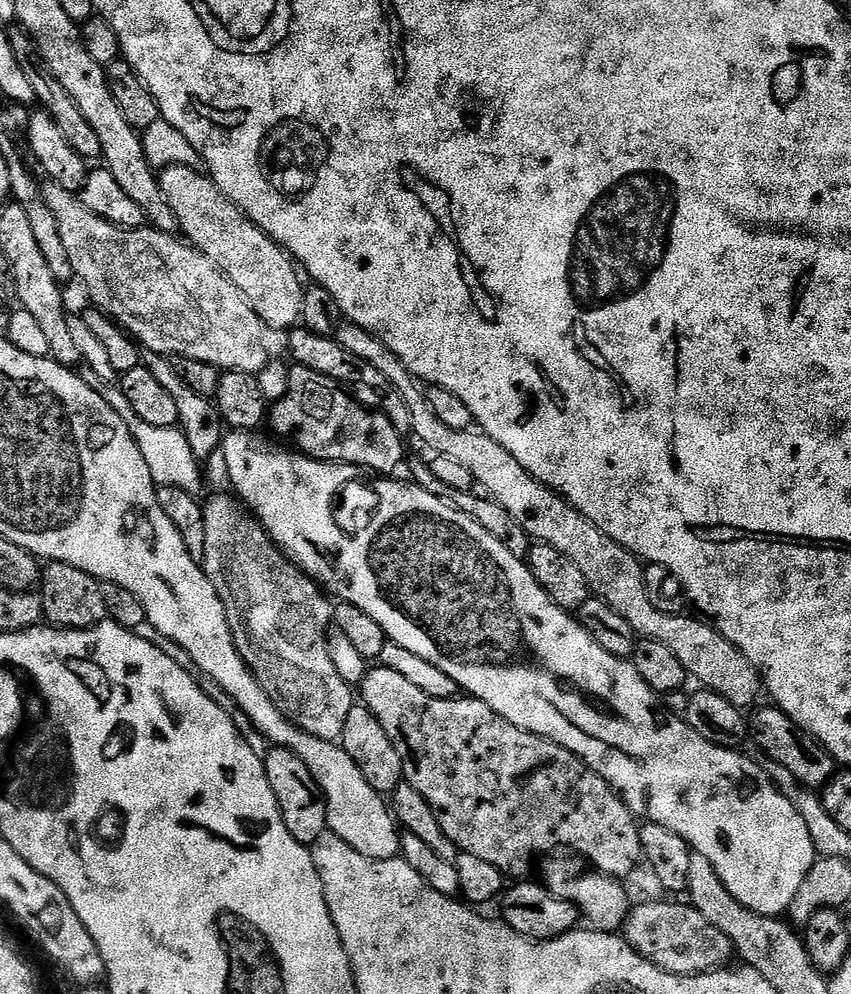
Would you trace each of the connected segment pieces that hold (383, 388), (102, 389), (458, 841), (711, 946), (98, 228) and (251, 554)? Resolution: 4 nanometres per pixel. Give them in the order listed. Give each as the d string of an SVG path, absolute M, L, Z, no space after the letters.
M303 326L293 327L287 336L289 352L287 355L296 364L306 366L310 370L318 370L318 374L326 374L326 378L337 380L339 384L347 386L349 389L365 388L366 391L372 392L371 407L383 412L386 418L390 418L390 422L400 433L411 433L412 415L402 394L398 394L398 390L389 382L386 374L382 374L382 370L378 370L378 366L370 366L370 362L366 362L366 358L362 358L359 351L352 349L351 352L346 345L339 344L339 339L314 334L314 330Z
M87 366L81 367L78 372L82 382L90 386L111 408L126 422L138 450L142 450L142 458L146 458L146 466L150 466L152 481L157 486L178 486L178 490L186 490L186 494L194 497L201 495L204 484L200 481L201 461L197 460L194 450L190 450L190 442L186 442L186 434L179 427L150 426L150 422L142 422L134 410L130 410L130 402L126 402L126 394L116 384L106 382L94 374Z
M383 666L369 667L364 680L358 686L358 696L359 699L360 696L364 699L361 700L363 707L368 708L370 714L374 714L374 718L378 718L378 722L382 722L382 730L386 730L390 742L394 742L394 750L398 750L398 758L402 758L404 783L414 786L414 790L418 790L418 794L422 794L422 798L426 798L426 802L430 802L430 806L438 818L438 826L442 826L442 830L446 830L446 838L450 838L450 842L454 842L461 853L474 855L477 858L482 858L485 862L490 862L508 878L510 876L516 876L512 878L527 877L524 875L532 868L532 855L543 857L545 854L552 854L557 850L567 850L591 865L595 871L617 878L628 878L628 875L639 864L642 864L644 851L640 841L640 824L637 817L633 816L631 810L628 809L628 803L612 789L610 782L606 782L606 778L598 775L582 758L578 758L570 750L558 746L558 742L547 740L538 734L514 726L481 700L475 698L463 698L464 700L460 700L461 698L451 700L430 698L430 694L422 694L422 690L418 690L418 686L413 686L406 678L402 678L402 674L397 674L395 670Z
M648 900L631 909L628 913L628 920L622 929L624 941L637 952L642 958L649 960L654 966L666 970L675 976L701 976L707 972L715 972L723 969L728 959L733 959L734 949L730 938L718 930L718 926L706 922L702 914L693 908L691 903L671 904L668 900Z
M45 183L43 189L46 206L50 206L54 218L58 218L58 231L62 233L62 243L70 253L75 279L84 283L85 290L92 295L91 303L119 322L124 331L147 351L198 358L198 362L210 362L221 370L253 374L262 370L264 363L270 359L270 352L264 349L265 326L242 290L238 290L238 286L234 286L228 275L217 264L210 262L206 254L173 233L160 232L151 226L114 226L91 212L77 193L57 184Z
M227 495L228 496L212 496L209 500L205 499L203 501L204 517L206 518L206 550L204 551L202 567L206 578L210 578L210 582L218 594L218 598L222 598L228 625L232 631L234 646L252 672L252 677L259 682L262 686L262 690L266 690L266 694L272 699L274 706L291 724L298 725L306 734L310 734L319 740L339 741L340 735L342 734L342 726L346 726L346 714L350 714L350 710L354 706L354 688L353 685L346 683L345 680L341 678L338 674L338 670L334 670L334 661L330 659L328 634L326 630L333 627L334 624L333 601L325 595L321 585L317 584L311 576L307 576L298 565L292 563L292 561L280 551L280 547L268 537L268 531L260 525L259 520L244 507L243 503L241 503L235 495Z

